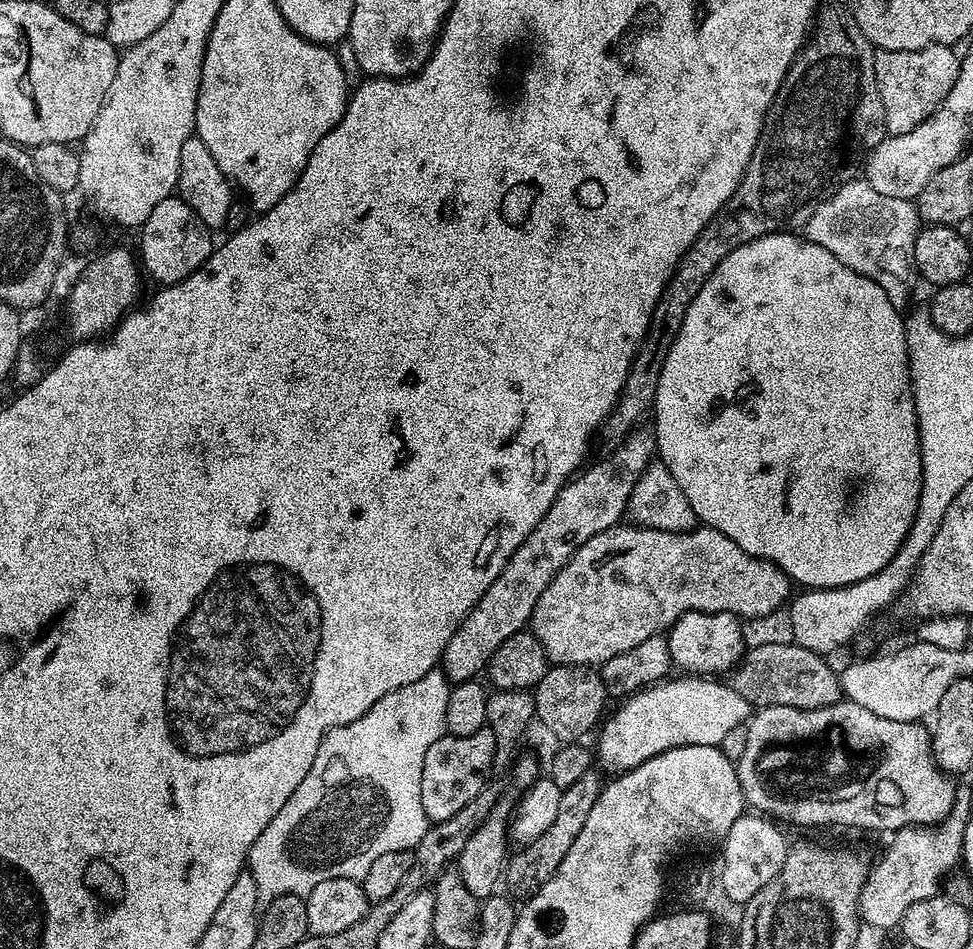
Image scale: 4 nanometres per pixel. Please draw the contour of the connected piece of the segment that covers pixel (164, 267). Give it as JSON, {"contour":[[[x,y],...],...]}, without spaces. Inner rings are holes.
{"contour":[[[176,194],[167,196],[154,206],[154,210],[150,210],[150,218],[140,225],[138,235],[143,271],[147,275],[149,272],[160,286],[176,284],[194,274],[194,270],[201,268],[214,250],[213,233],[201,222],[198,214],[194,214],[192,207]]]}

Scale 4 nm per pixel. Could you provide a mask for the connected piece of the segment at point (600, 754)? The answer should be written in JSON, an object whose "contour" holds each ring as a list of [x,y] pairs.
{"contour":[[[681,677],[676,680],[669,679],[633,693],[621,703],[623,705],[612,716],[610,714],[605,719],[599,729],[600,738],[598,746],[596,745],[596,760],[603,771],[608,770],[612,772],[610,774],[628,772],[666,750],[682,746],[718,746],[727,731],[734,730],[735,726],[744,724],[751,717],[751,704],[746,702],[746,698],[738,694],[729,683],[724,682],[722,685],[717,679],[709,677]]]}

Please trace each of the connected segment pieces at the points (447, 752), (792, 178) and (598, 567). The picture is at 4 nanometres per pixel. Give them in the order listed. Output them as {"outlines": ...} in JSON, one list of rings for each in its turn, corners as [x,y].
{"outlines":[[[[488,727],[482,730],[474,730],[474,734],[465,736],[449,736],[447,734],[438,738],[430,750],[426,750],[426,759],[422,762],[422,810],[426,810],[426,818],[433,824],[446,822],[446,818],[454,818],[466,802],[478,798],[478,794],[489,783],[488,776],[493,775],[492,763],[494,762],[494,750],[496,739]]],[[[821,3],[804,47],[796,55],[796,61],[790,66],[786,78],[780,83],[774,102],[768,108],[764,131],[760,133],[760,141],[752,151],[752,161],[746,166],[736,193],[724,203],[724,209],[702,230],[702,234],[698,234],[690,250],[686,250],[668,280],[664,293],[654,306],[652,321],[632,359],[620,397],[599,429],[598,440],[600,436],[604,450],[621,448],[625,438],[643,421],[640,419],[647,412],[649,415],[656,399],[658,378],[662,378],[662,370],[666,366],[666,354],[670,354],[670,346],[682,326],[682,318],[686,318],[690,302],[698,298],[698,290],[706,286],[706,278],[714,274],[718,262],[722,262],[730,250],[738,250],[738,246],[746,242],[754,242],[775,232],[803,229],[804,224],[810,222],[814,210],[822,206],[822,202],[830,199],[843,184],[848,184],[861,175],[869,153],[886,137],[884,107],[874,70],[876,53],[877,49],[873,48],[866,34],[862,34],[858,22],[845,5],[843,8],[840,4]]],[[[621,522],[614,528],[602,530],[602,534],[594,534],[594,538],[590,538],[590,542],[586,542],[568,559],[568,564],[562,566],[562,570],[552,579],[550,586],[546,586],[546,590],[542,590],[542,598],[538,598],[538,606],[534,606],[530,631],[538,638],[538,642],[542,642],[542,650],[546,650],[548,659],[553,665],[586,664],[599,666],[626,650],[634,650],[634,646],[646,642],[646,638],[663,633],[671,628],[678,618],[682,618],[688,612],[728,612],[732,616],[741,618],[768,616],[771,612],[778,611],[780,607],[781,611],[789,603],[793,588],[792,581],[780,568],[769,560],[759,560],[756,556],[746,554],[746,550],[742,550],[742,546],[738,546],[738,542],[726,538],[726,534],[722,534],[713,528],[697,526],[690,532],[671,532],[670,530],[642,528],[631,522]]]]}

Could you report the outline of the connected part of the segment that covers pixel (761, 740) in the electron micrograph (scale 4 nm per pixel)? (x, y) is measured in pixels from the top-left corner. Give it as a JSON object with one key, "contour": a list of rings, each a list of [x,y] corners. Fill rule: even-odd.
{"contour":[[[841,698],[836,704],[814,710],[798,710],[794,706],[770,706],[759,709],[747,721],[746,750],[742,750],[742,758],[735,761],[738,782],[742,786],[745,805],[757,813],[763,814],[777,822],[788,824],[805,824],[812,828],[815,824],[841,824],[844,828],[865,828],[868,832],[885,832],[891,834],[900,828],[913,826],[931,826],[940,824],[950,814],[956,801],[957,781],[940,767],[936,753],[932,751],[932,738],[923,723],[898,722],[893,719],[882,718],[873,711],[858,706],[854,701]]]}

